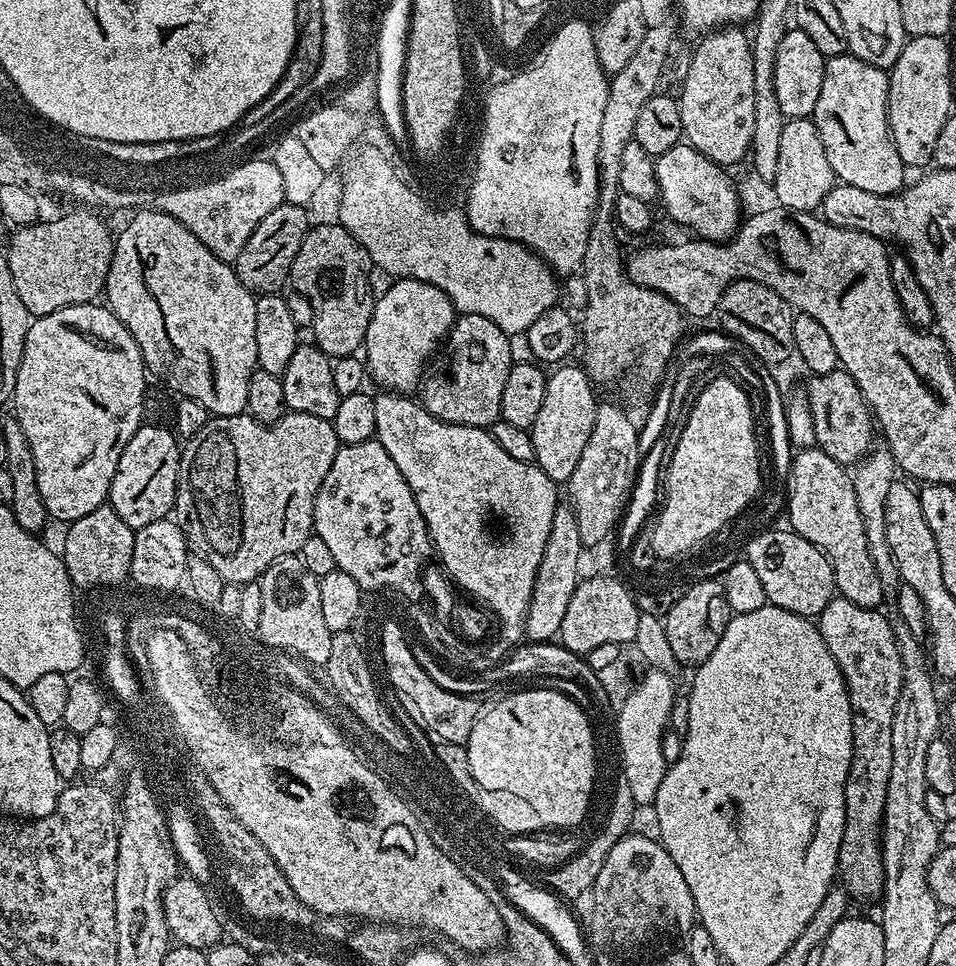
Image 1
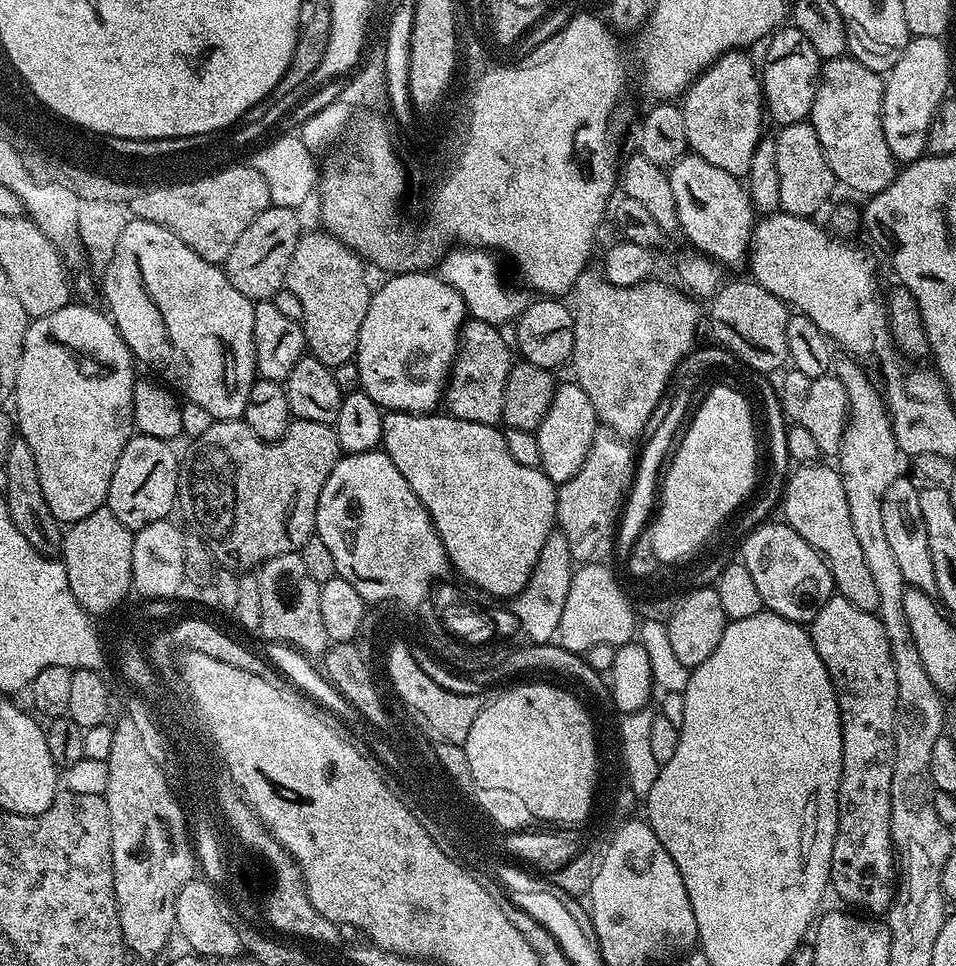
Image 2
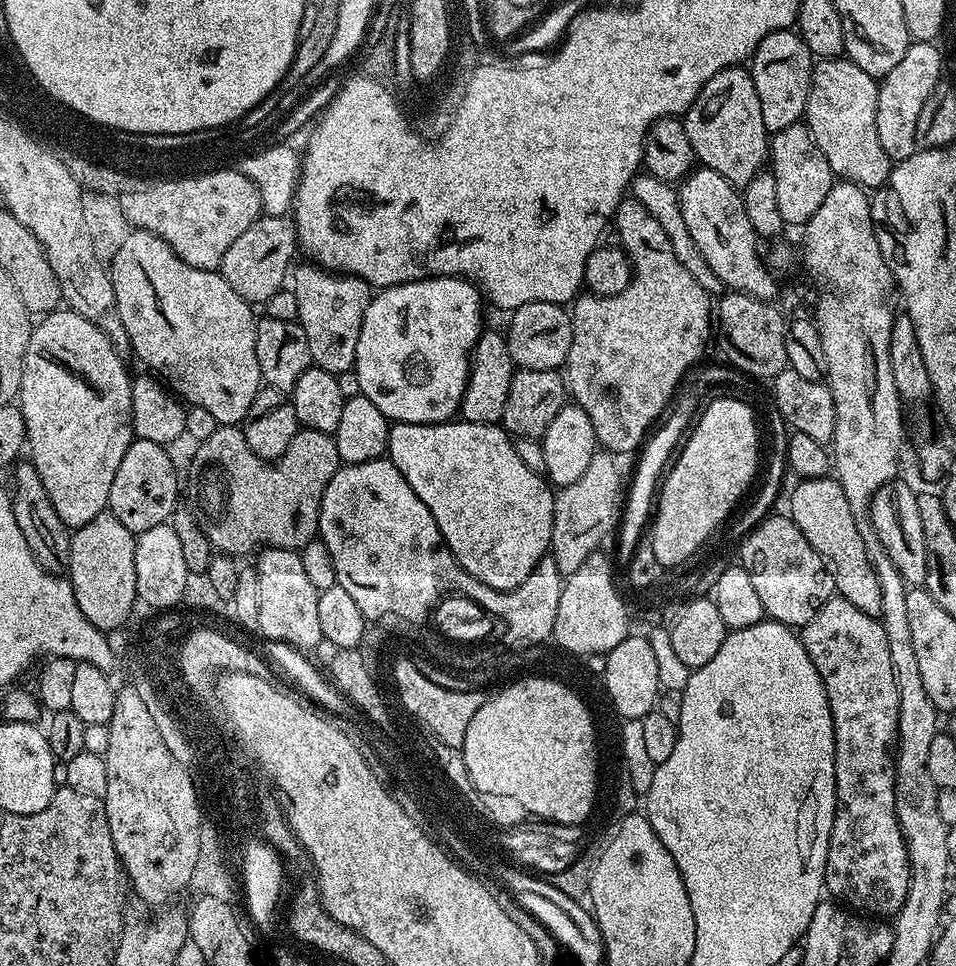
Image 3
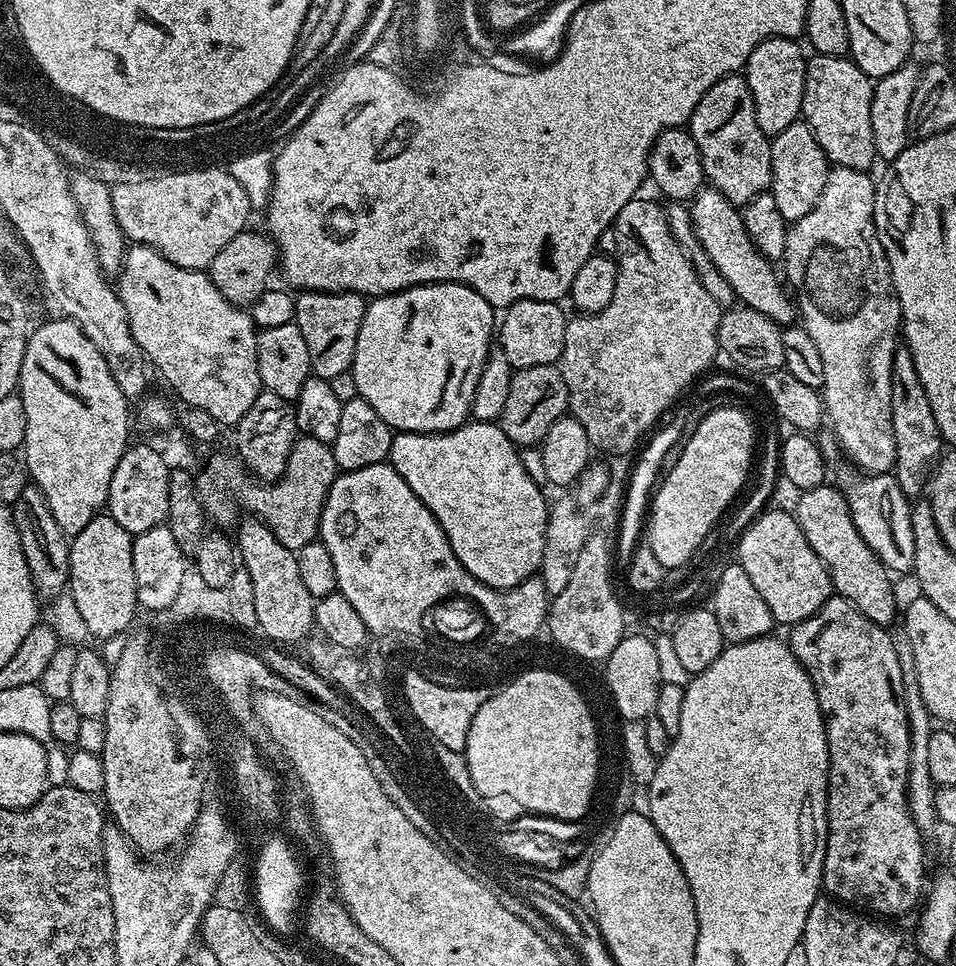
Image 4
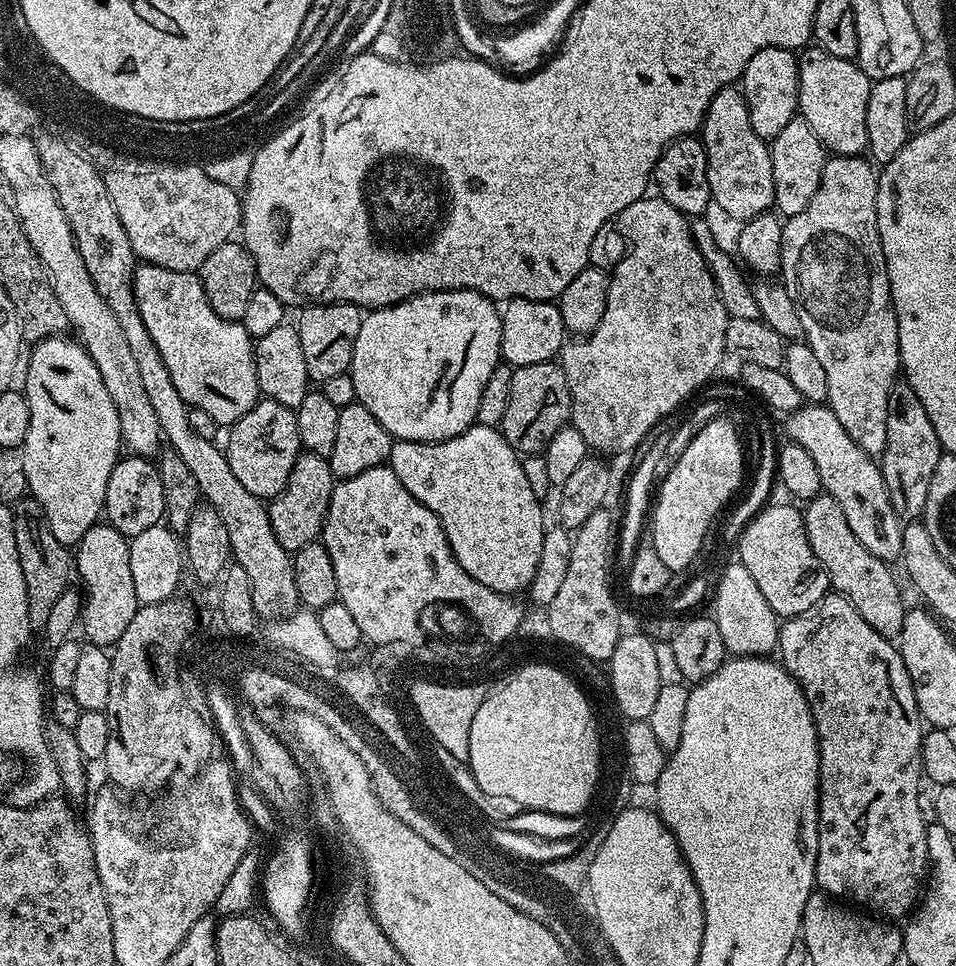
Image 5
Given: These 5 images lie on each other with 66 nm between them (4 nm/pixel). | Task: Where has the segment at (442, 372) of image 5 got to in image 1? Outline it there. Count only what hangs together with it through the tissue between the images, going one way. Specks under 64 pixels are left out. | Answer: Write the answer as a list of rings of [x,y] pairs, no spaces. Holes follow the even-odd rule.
[[[403,278],[392,282],[381,296],[379,293],[375,297],[370,326],[366,326],[362,359],[371,383],[373,380],[381,384],[381,389],[390,392],[415,393],[426,375],[426,365],[439,349],[457,315],[448,295],[433,284]]]

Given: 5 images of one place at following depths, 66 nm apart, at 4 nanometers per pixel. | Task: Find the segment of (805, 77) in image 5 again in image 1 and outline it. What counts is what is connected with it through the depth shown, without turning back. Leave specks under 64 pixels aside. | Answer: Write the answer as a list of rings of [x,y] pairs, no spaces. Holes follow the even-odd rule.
[[[851,54],[827,57],[822,74],[822,91],[818,94],[818,106],[814,106],[810,119],[818,126],[822,147],[826,149],[826,158],[839,183],[858,186],[858,190],[866,190],[866,194],[879,196],[895,196],[905,187],[906,165],[902,158],[898,158],[898,150],[894,150],[894,138],[888,125],[888,72],[885,69],[870,62],[862,62]]]

